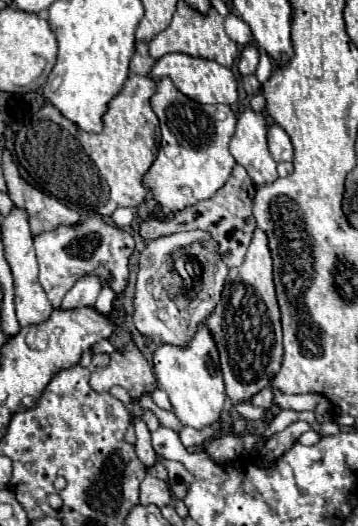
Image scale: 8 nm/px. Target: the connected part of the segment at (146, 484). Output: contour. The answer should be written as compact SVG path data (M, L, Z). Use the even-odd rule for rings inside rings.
M147 473L147 477L141 481L141 505L157 505L165 507L171 503L171 491L167 481L161 481Z

